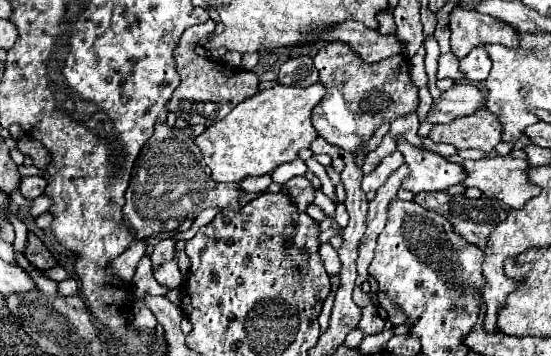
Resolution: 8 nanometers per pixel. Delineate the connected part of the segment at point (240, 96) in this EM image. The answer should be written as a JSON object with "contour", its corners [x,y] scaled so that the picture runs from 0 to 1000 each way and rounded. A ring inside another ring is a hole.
{"contour":[[[374,59],[370,70],[345,76],[330,98],[330,110],[316,143],[319,199],[330,216],[330,228],[319,244],[316,272],[305,284],[305,312],[319,317],[345,351],[363,346],[363,351],[377,357],[377,351],[392,346],[392,340],[407,334],[414,323],[414,312],[421,312],[436,284],[443,284],[446,272],[454,272],[468,256],[468,216],[457,199],[414,199],[403,188],[403,177],[381,171],[356,149],[359,110],[374,104],[381,87],[388,87],[388,76],[392,76],[388,59]]]}

